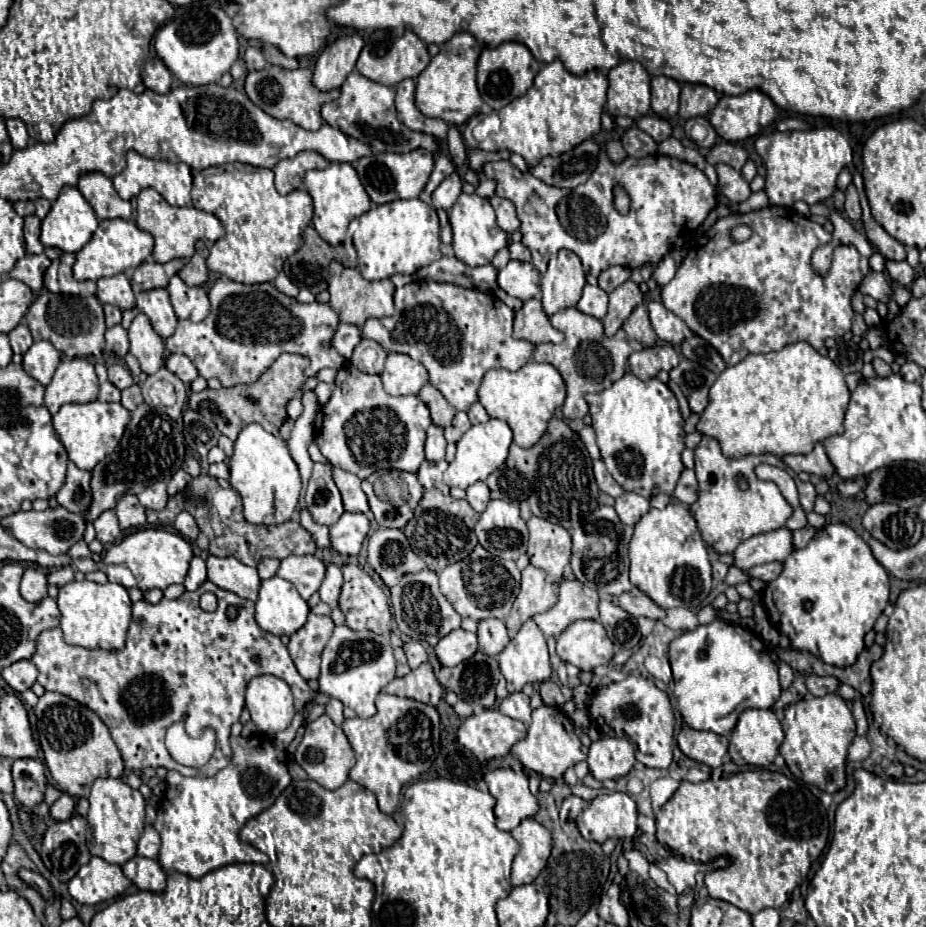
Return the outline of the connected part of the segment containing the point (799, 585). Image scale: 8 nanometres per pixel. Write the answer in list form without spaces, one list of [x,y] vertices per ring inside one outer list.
[[[827,524],[825,528],[817,530],[805,548],[795,550],[783,562],[783,572],[779,574],[779,580],[769,582],[763,594],[763,606],[771,622],[777,626],[779,632],[791,638],[791,648],[809,650],[811,654],[833,666],[851,666],[857,660],[859,652],[865,648],[865,634],[873,630],[873,624],[887,602],[889,576],[885,576],[885,568],[875,560],[865,540],[845,524]]]

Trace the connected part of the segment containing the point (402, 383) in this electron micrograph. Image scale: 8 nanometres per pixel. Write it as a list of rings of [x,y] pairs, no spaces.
[[[389,354],[385,370],[381,372],[383,388],[391,396],[419,394],[421,386],[429,382],[427,368],[421,362],[411,360],[407,354]]]

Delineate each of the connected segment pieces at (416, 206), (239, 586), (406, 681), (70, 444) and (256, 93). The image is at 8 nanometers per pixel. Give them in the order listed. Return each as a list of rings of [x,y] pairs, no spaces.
[[[421,198],[371,206],[369,212],[350,222],[348,232],[359,254],[357,268],[367,280],[385,280],[393,274],[415,274],[419,268],[441,258],[439,218]]]
[[[209,556],[207,558],[207,578],[219,588],[231,590],[241,598],[247,598],[251,602],[257,600],[257,592],[261,584],[257,568],[251,568],[233,556],[225,556],[225,558]]]
[[[423,662],[423,666],[411,670],[403,678],[393,678],[383,690],[387,694],[413,698],[417,702],[427,702],[431,706],[437,706],[443,694],[443,686],[437,682],[429,662]]]
[[[95,400],[89,404],[65,404],[53,416],[53,428],[57,438],[65,446],[69,460],[81,470],[93,470],[95,464],[99,464],[107,454],[115,450],[129,420],[131,420],[131,412],[121,404]]]
[[[265,66],[263,70],[249,72],[245,80],[245,94],[251,98],[251,102],[255,102],[255,106],[259,106],[269,116],[279,120],[291,120],[305,130],[319,130],[321,106],[339,98],[339,90],[329,90],[329,92],[317,90],[311,82],[309,68],[285,70],[281,66]]]

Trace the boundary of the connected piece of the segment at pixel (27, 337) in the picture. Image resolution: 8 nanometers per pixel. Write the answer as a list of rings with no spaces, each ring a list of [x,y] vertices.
[[[23,322],[9,332],[9,340],[11,340],[11,348],[15,354],[25,354],[29,350],[29,346],[33,344],[31,332]]]

